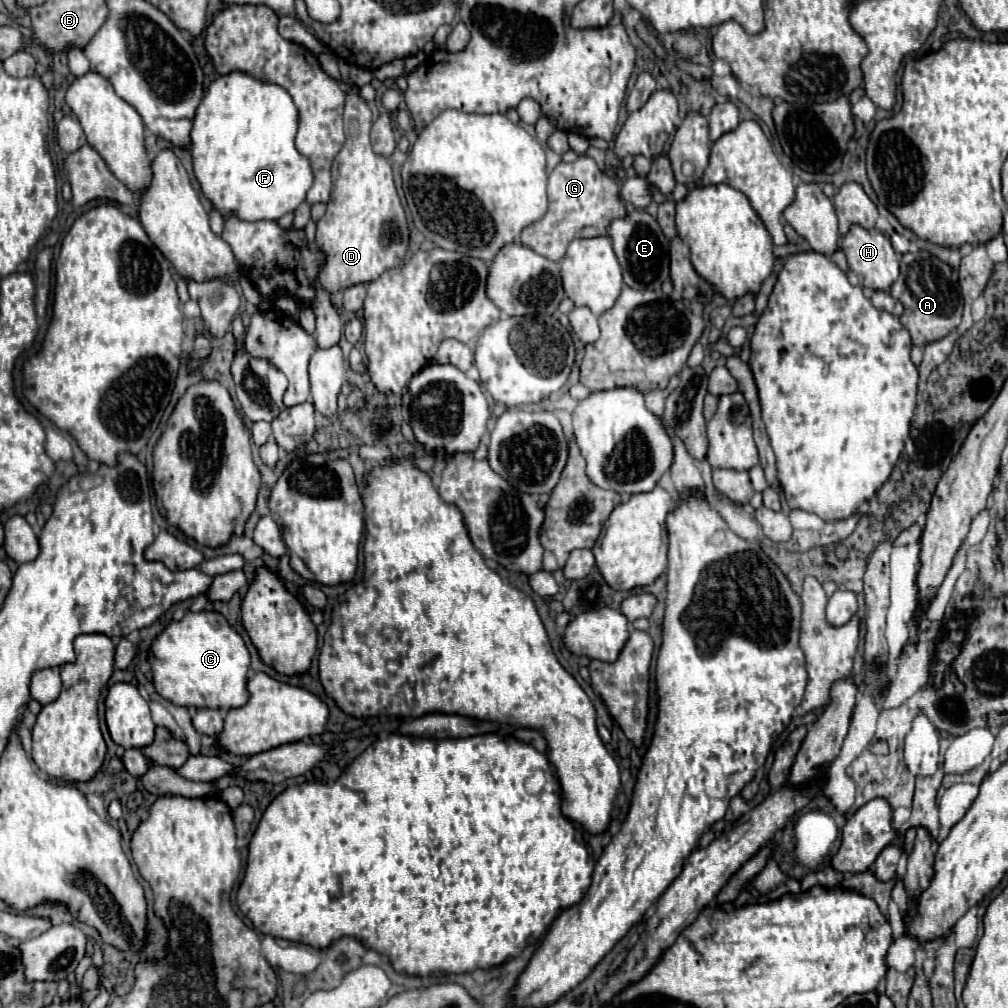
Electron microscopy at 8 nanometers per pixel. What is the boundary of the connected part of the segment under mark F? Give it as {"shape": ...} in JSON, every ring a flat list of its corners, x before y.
{"shape":[[232,72,226,76,218,76,208,86,192,120,190,154,194,176,202,188,202,194,224,218,238,216,248,218,250,222,278,220,280,216,296,210,296,206,304,202,314,176,308,158,304,158,294,148,296,126,298,110,290,94,276,84,264,84,242,72]]}

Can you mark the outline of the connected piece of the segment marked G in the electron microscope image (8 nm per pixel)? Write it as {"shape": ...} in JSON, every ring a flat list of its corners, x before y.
{"shape":[[578,156,576,162,562,162,554,168,548,178,548,212,542,220,526,226,520,240,548,260,560,260,570,240,580,236,604,236,610,222,622,216,626,216,626,206,620,202,616,180,600,172,590,156]]}

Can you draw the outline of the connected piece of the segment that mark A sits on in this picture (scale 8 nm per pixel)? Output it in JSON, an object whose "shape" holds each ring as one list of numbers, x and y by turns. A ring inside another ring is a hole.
{"shape":[[926,250,908,252,902,256,900,276,892,284,890,294,904,304,904,314,900,316,900,322,908,328,912,342,918,346,944,338,960,324,964,300,960,294,956,272,946,262,940,262]]}

